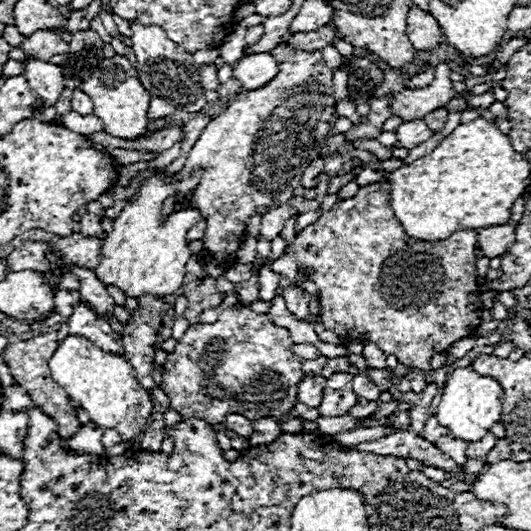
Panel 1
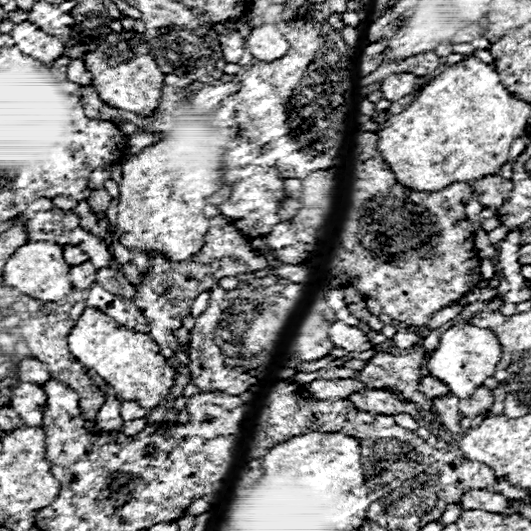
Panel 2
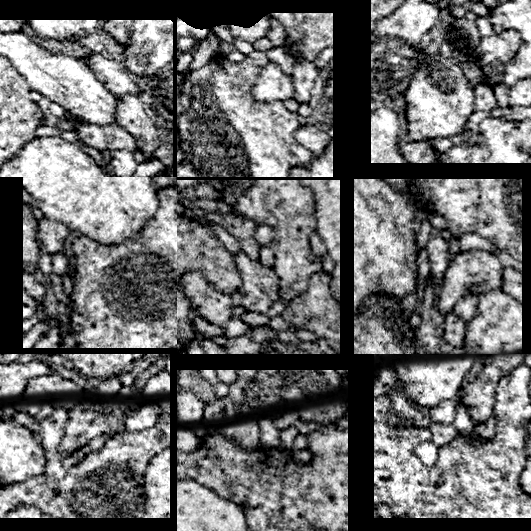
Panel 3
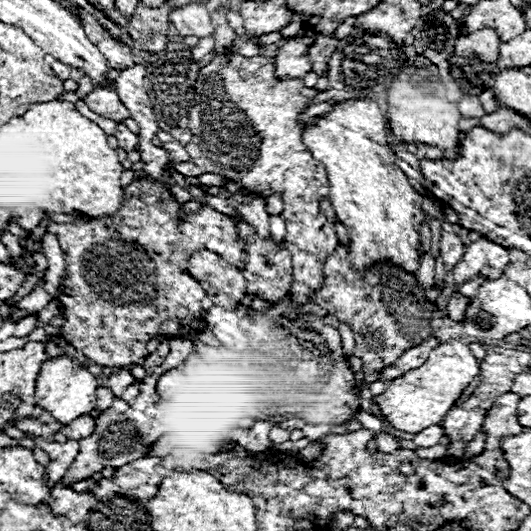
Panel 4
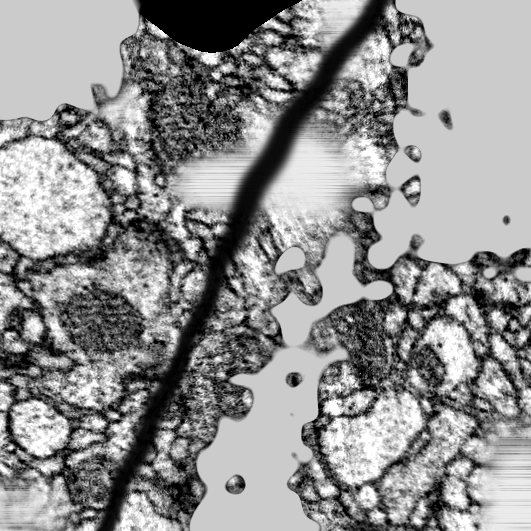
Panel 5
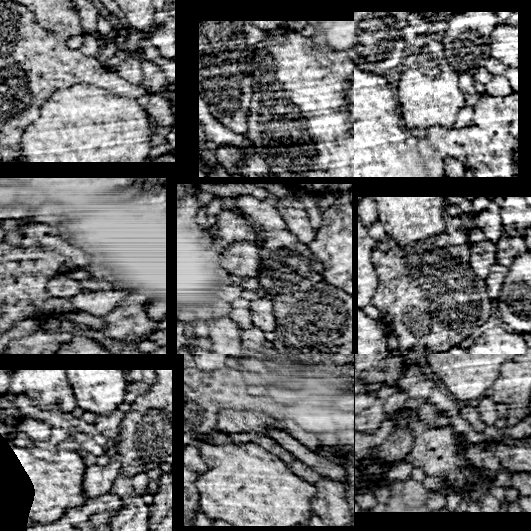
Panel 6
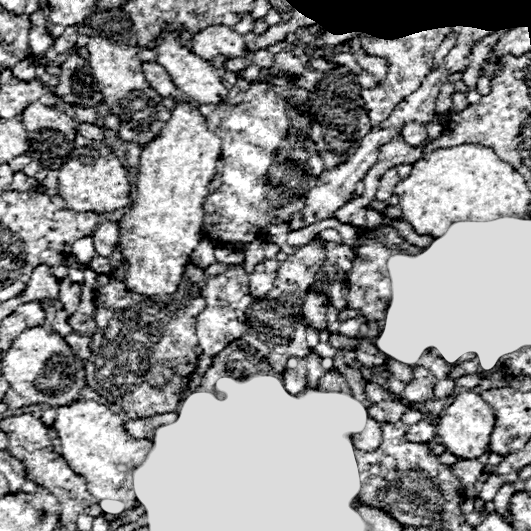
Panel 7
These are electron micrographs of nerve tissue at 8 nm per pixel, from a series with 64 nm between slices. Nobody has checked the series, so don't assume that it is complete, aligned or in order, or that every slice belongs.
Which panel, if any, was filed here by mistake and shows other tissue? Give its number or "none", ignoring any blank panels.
none

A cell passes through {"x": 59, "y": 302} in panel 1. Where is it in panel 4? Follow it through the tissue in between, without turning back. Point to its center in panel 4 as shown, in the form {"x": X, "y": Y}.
{"x": 459, "y": 304}

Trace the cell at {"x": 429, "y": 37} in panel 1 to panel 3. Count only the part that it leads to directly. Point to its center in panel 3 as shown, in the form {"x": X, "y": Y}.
{"x": 120, "y": 27}

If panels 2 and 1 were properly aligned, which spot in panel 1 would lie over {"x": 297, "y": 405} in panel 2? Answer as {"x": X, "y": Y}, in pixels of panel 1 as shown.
{"x": 320, "y": 459}

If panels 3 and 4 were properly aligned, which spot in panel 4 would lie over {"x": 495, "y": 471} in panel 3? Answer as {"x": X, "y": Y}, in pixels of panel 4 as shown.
{"x": 480, "y": 479}

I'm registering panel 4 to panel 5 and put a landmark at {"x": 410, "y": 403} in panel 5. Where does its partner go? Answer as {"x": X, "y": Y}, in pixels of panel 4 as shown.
{"x": 461, "y": 353}

